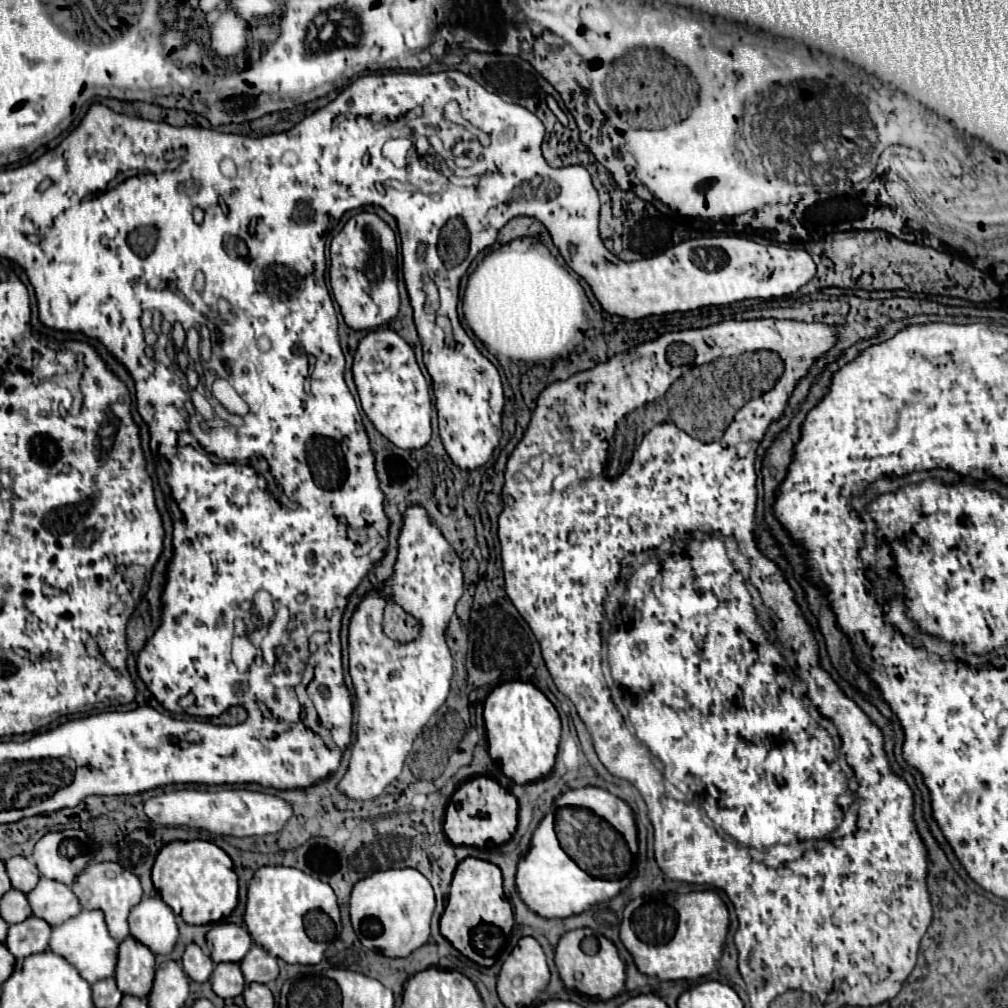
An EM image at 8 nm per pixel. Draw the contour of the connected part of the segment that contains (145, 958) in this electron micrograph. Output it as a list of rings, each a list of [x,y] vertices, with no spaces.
[[[126,937],[118,947],[116,983],[126,995],[144,999],[150,993],[154,979],[154,955],[134,937]]]

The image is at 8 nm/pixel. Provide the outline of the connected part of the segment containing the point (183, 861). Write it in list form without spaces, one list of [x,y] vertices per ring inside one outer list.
[[[172,841],[160,849],[152,867],[152,883],[162,901],[190,925],[218,923],[226,919],[238,903],[238,877],[232,869],[232,859],[210,841]]]

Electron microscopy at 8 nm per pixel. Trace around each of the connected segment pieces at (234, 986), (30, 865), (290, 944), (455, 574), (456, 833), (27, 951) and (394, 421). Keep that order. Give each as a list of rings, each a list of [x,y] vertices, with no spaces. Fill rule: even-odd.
[[[218,963],[212,971],[210,983],[214,993],[222,999],[232,999],[244,991],[242,971],[238,965],[232,965],[232,963],[224,963],[224,965]]]
[[[12,857],[6,861],[6,873],[10,877],[10,883],[14,889],[20,889],[22,893],[28,893],[36,887],[40,873],[32,859],[28,857]]]
[[[260,867],[248,885],[244,923],[254,943],[272,953],[272,957],[278,957],[286,963],[316,965],[320,963],[328,943],[314,943],[304,931],[302,919],[312,909],[322,909],[326,915],[340,913],[336,895],[328,883],[294,867]]]
[[[408,505],[402,513],[402,529],[398,533],[398,555],[394,563],[392,575],[380,585],[366,591],[350,617],[348,623],[348,657],[350,657],[350,677],[356,687],[358,697],[358,737],[352,749],[352,759],[348,765],[346,775],[338,783],[338,791],[354,801],[374,799],[378,797],[384,787],[388,787],[402,771],[408,751],[412,749],[412,741],[416,739],[418,731],[428,723],[428,719],[442,707],[450,691],[452,679],[452,655],[446,645],[446,627],[450,615],[454,613],[456,603],[464,593],[464,577],[460,569],[460,559],[444,535],[436,525],[432,525],[432,517],[422,505]],[[388,601],[396,601],[408,615],[420,621],[420,637],[410,643],[390,641],[384,633],[380,633],[380,621],[384,613],[384,605]]]
[[[472,777],[462,783],[444,817],[444,835],[452,845],[470,845],[470,847],[490,847],[506,843],[518,825],[518,803],[504,787],[500,787],[490,777]]]
[[[28,917],[22,923],[10,925],[6,947],[16,957],[16,961],[22,961],[32,953],[46,951],[48,939],[50,939],[50,925],[44,919]]]
[[[370,331],[354,353],[352,373],[366,417],[388,441],[402,449],[420,449],[430,441],[432,403],[428,383],[414,359],[412,347],[396,331]]]

